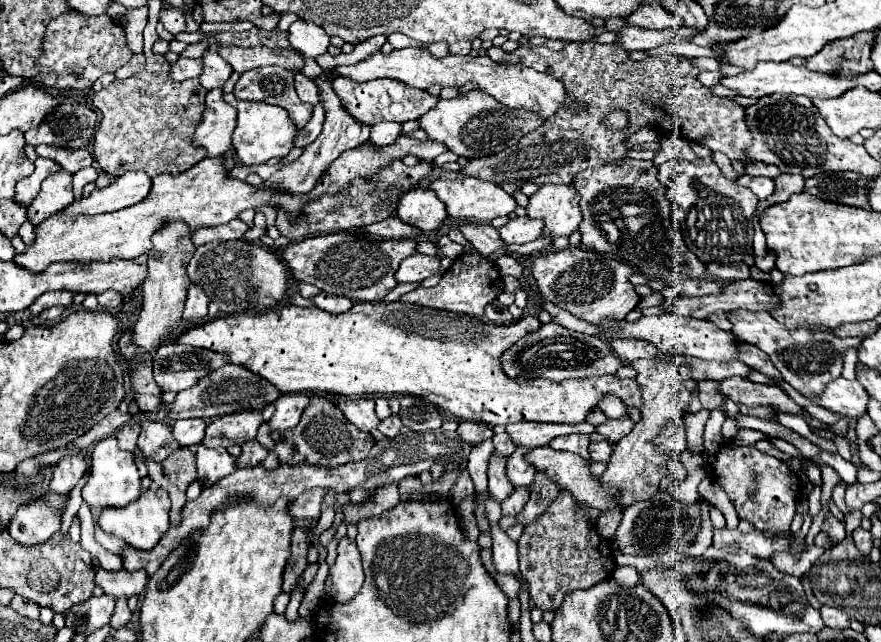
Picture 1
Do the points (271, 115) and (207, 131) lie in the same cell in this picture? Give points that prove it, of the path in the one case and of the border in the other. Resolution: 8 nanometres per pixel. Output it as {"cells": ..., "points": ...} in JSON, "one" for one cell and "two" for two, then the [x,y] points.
{"cells":"two","points":[[223,94],[224,100],[228,102],[228,104],[231,104],[237,110],[237,126],[231,137],[231,147]]}

